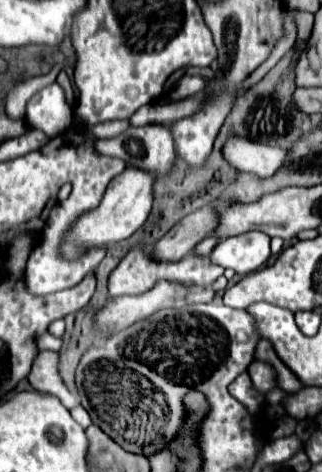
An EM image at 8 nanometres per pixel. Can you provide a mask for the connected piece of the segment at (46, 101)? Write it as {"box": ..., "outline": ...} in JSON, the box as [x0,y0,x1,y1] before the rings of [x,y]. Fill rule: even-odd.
{"box":[27,83,73,137],"outline":[[[59,83],[41,89],[27,103],[27,123],[41,129],[49,137],[57,137],[71,127],[73,111],[65,101],[65,91]]]}

